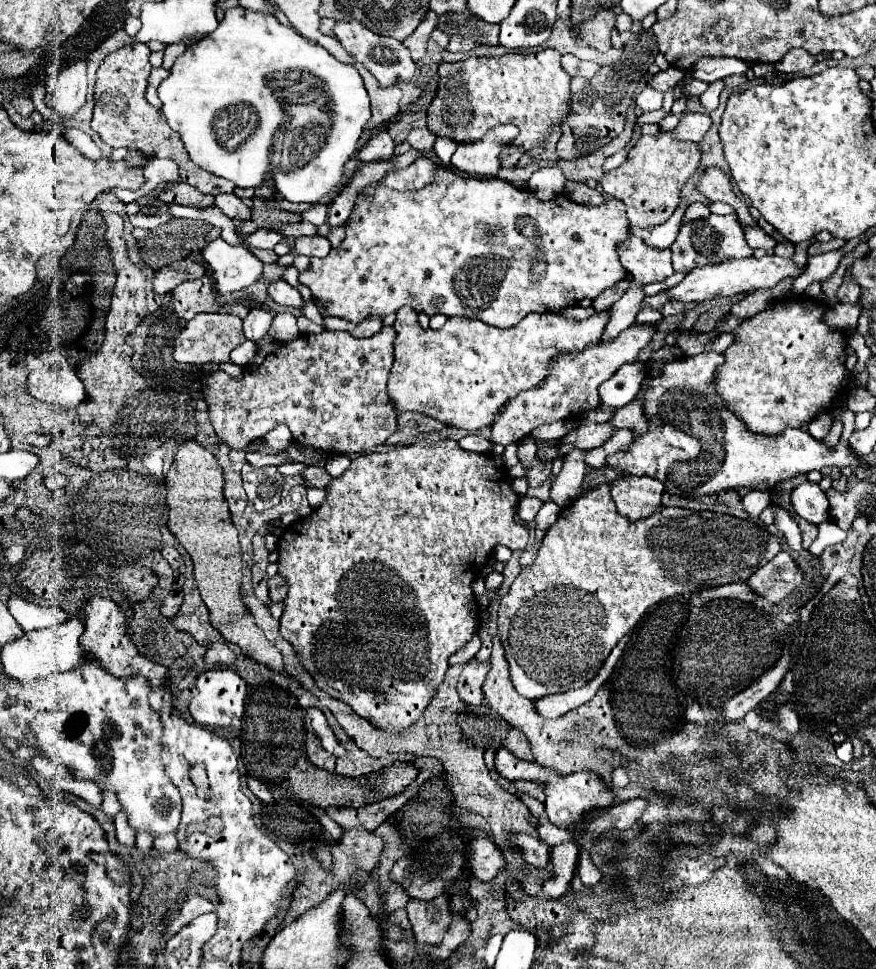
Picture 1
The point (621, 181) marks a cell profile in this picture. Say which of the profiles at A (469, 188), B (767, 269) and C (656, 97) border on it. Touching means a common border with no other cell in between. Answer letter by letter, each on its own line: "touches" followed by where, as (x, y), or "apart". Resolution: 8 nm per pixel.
A: touches (625, 208)
B: apart
C: apart

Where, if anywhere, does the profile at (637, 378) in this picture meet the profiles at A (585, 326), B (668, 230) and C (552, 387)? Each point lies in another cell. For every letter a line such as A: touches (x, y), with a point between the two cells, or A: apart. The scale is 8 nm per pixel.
A: apart
B: apart
C: touches (611, 378)

